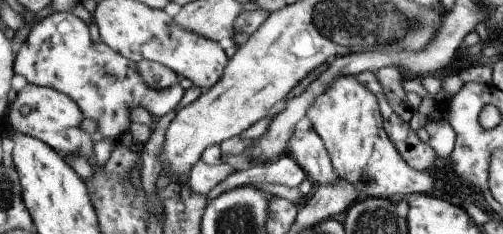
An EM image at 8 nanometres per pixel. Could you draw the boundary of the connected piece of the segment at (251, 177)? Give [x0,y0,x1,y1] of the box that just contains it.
[206,154,308,201]

